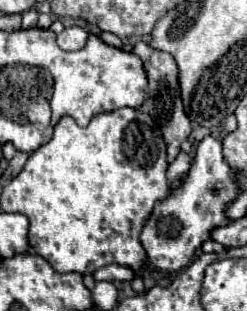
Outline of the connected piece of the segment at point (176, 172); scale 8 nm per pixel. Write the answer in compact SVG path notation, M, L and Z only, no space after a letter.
M180 152L176 156L176 160L170 162L170 166L168 166L168 182L170 182L170 186L180 184L180 180L188 172L188 166L190 166L190 156L186 152Z

